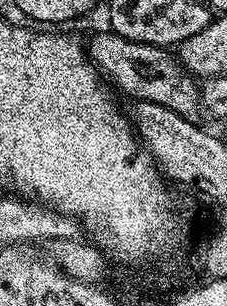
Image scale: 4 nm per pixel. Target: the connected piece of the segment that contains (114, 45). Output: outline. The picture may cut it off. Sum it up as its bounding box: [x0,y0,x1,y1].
[85,30,200,121]

